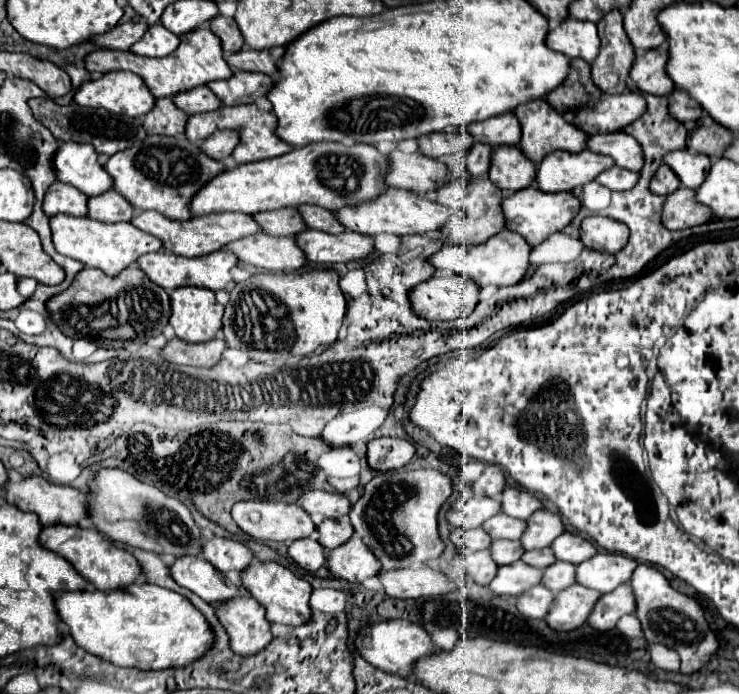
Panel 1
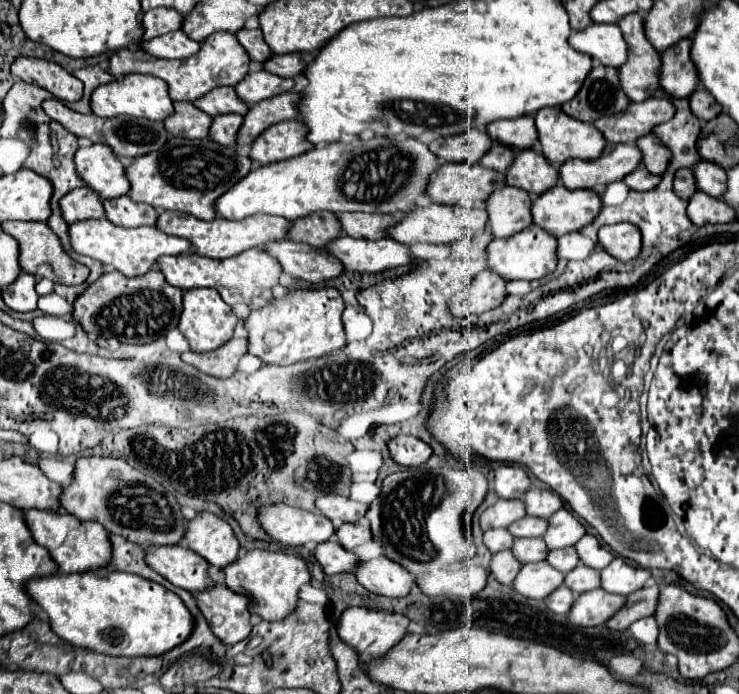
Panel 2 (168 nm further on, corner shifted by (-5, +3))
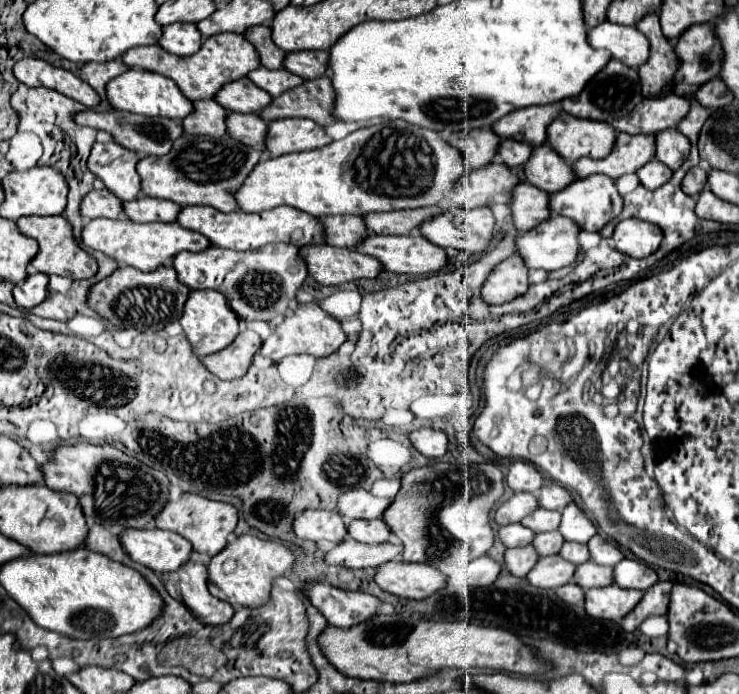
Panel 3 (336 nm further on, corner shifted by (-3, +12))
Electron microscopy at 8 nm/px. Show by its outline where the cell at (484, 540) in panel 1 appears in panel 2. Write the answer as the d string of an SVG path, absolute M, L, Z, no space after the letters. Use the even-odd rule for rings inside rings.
M489 529L483 533L483 543L491 553L497 553L497 551L509 549L513 543L513 537L511 533L507 533L507 529Z

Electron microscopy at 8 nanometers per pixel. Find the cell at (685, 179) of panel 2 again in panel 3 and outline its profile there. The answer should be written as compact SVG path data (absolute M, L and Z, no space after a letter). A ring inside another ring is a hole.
M691 168L681 184L681 188L689 194L689 196L699 196L701 190L707 186L707 170L703 168Z

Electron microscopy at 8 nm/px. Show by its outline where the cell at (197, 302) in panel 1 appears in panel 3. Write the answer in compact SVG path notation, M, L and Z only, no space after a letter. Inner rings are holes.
M193 290L185 302L185 310L179 322L187 334L189 344L193 346L193 352L199 358L227 348L227 344L231 344L239 334L239 320L235 312L229 308L225 296L215 290Z

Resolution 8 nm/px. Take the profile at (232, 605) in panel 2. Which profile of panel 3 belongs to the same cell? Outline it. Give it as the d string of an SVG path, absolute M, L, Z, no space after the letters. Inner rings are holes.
M187 562L179 570L165 574L165 588L169 596L185 602L189 612L203 624L219 626L231 620L233 606L217 600L207 590L207 566L199 562Z

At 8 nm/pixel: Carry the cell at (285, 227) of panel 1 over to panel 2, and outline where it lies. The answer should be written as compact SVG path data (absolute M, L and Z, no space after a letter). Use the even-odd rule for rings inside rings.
M313 213L311 217L303 217L303 221L291 221L287 237L291 241L309 243L315 249L323 249L325 243L335 239L339 233L341 227L333 213Z

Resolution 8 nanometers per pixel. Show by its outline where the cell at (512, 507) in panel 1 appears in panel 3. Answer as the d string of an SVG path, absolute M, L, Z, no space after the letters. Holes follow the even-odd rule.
M547 482L541 492L539 492L539 506L547 508L547 510L563 510L565 504L571 504L573 498L569 494L567 488L563 488L557 482Z

